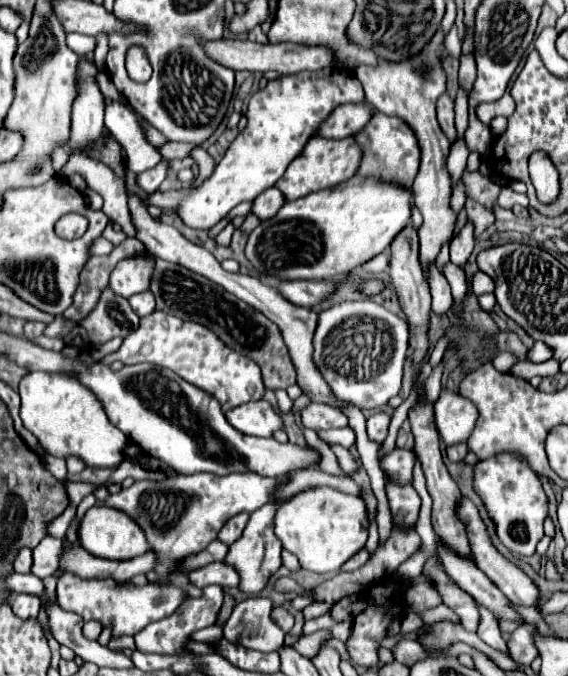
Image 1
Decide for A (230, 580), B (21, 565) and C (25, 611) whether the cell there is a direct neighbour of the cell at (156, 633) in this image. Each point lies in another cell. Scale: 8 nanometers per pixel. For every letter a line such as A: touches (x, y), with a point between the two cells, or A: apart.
A: touches (216, 584)
B: apart
C: apart

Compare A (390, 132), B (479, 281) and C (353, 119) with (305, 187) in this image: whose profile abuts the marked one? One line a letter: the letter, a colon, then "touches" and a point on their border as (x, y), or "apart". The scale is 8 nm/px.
A: touches (360, 152)
B: apart
C: touches (334, 138)

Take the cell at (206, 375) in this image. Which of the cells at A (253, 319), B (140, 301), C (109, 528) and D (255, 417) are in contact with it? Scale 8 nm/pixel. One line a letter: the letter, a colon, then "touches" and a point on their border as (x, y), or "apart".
A: touches (219, 339)
B: touches (148, 313)
C: apart
D: touches (242, 403)

